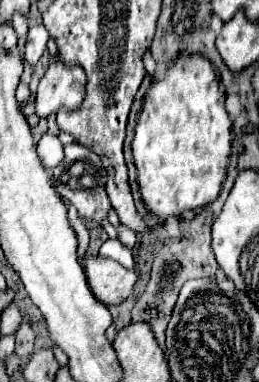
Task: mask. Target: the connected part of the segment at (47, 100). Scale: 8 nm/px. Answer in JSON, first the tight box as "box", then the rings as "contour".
{"box":[34,57,86,119],"contour":[[[54,57],[54,63],[48,65],[46,75],[42,77],[34,107],[36,115],[40,119],[46,119],[50,113],[56,113],[60,107],[78,107],[84,99],[84,87],[86,87],[86,75],[80,67],[64,65],[58,57]]]}

